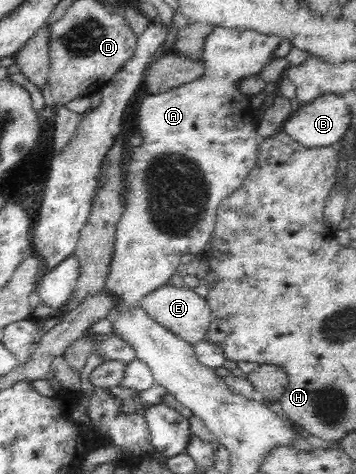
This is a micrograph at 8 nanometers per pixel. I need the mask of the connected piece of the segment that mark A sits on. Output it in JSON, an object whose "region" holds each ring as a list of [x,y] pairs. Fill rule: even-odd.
{"region":[[[221,26],[214,28],[209,36],[205,39],[203,45],[202,63],[205,67],[203,76],[199,76],[197,80],[191,80],[183,86],[171,88],[167,92],[155,93],[154,95],[144,94],[142,102],[137,110],[138,127],[140,134],[143,137],[143,142],[138,147],[129,147],[125,160],[125,182],[126,190],[124,192],[124,211],[120,216],[117,224],[117,231],[115,236],[114,252],[112,253],[112,262],[110,265],[110,272],[106,279],[105,289],[108,294],[116,296],[115,312],[119,314],[121,310],[127,308],[137,308],[142,304],[143,296],[153,292],[160,286],[167,285],[171,276],[176,274],[176,269],[182,264],[181,257],[185,254],[193,254],[200,256],[206,246],[211,240],[213,230],[215,230],[215,220],[217,210],[221,200],[227,199],[232,192],[238,190],[242,184],[243,179],[255,168],[258,154],[259,154],[259,139],[257,132],[258,119],[256,118],[255,110],[250,106],[250,97],[243,94],[238,88],[238,82],[245,77],[257,75],[263,70],[263,67],[272,60],[272,54],[278,44],[283,41],[280,36],[267,36],[262,32],[255,32],[254,30],[241,30],[240,28],[223,28]]]}

